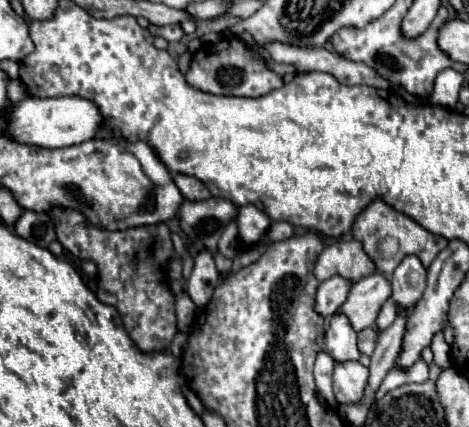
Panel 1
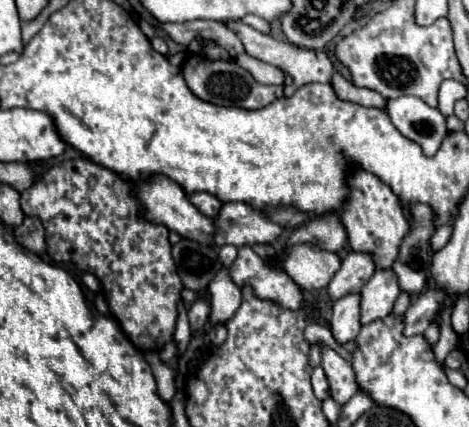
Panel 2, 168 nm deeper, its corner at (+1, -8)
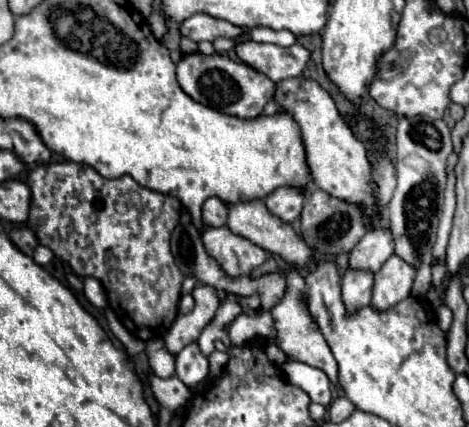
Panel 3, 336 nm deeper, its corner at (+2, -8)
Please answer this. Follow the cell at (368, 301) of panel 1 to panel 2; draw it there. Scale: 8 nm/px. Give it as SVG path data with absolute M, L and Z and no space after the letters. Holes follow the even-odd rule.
M376 270L374 276L362 288L362 324L370 324L378 318L386 318L392 312L396 298L400 296L398 276L394 270Z

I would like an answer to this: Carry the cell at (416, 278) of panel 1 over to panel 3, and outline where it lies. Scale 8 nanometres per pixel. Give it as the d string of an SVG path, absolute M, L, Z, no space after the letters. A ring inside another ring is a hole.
M429 116L401 118L397 124L397 188L389 202L391 234L395 242L395 256L419 270L423 264L431 264L433 244L437 236L437 224L443 212L445 190L445 164L453 150L451 130L443 120Z

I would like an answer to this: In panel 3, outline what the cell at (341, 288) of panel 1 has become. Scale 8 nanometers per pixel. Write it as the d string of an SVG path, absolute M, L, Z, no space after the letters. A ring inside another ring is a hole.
M367 230L349 254L349 270L365 270L375 274L393 254L393 238L389 230Z

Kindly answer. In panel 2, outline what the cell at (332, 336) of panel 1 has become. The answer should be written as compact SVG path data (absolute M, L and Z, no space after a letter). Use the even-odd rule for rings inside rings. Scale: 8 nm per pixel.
M346 294L334 302L332 312L332 334L338 344L356 340L362 324L360 324L360 294Z

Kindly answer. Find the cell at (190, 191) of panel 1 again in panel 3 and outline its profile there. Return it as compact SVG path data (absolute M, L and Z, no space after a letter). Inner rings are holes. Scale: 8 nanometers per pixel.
M207 198L203 202L203 222L207 226L223 226L227 222L229 208L219 198Z

